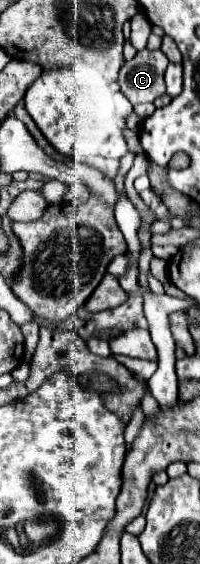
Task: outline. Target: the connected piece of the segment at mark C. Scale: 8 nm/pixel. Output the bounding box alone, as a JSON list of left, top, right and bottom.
[119,51,169,103]

